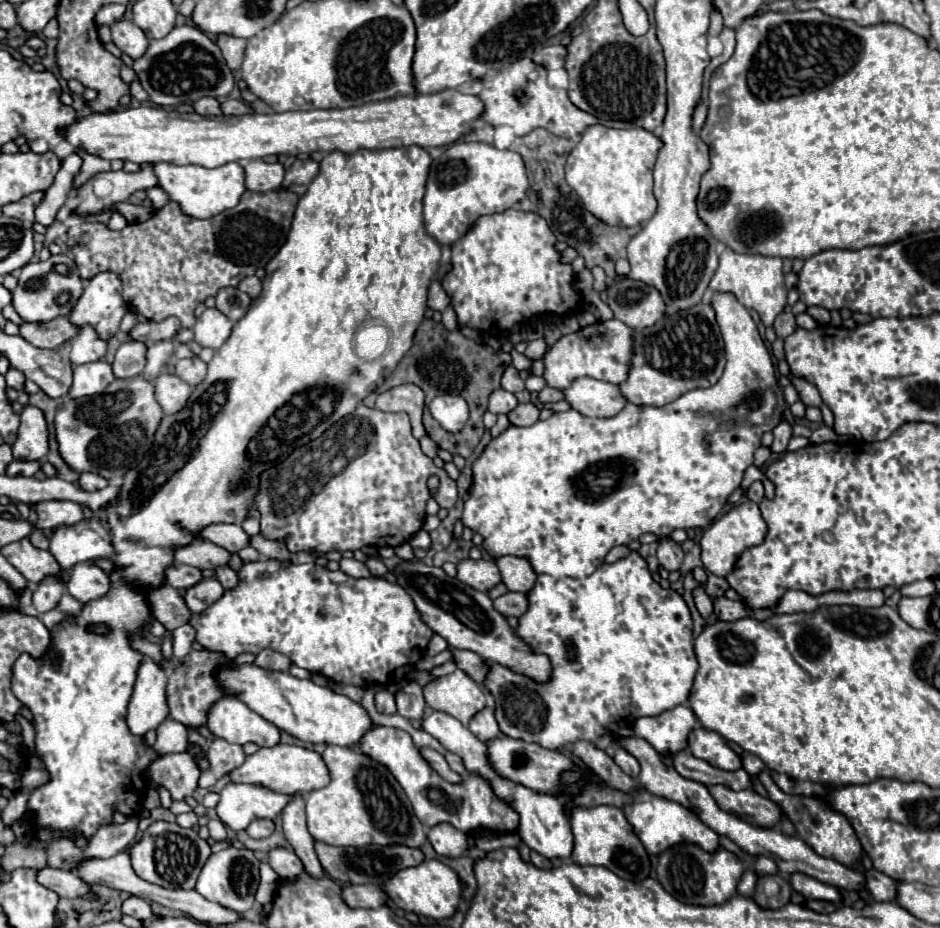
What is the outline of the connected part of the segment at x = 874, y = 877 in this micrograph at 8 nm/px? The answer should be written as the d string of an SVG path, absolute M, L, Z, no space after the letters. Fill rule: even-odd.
M867 871L867 891L873 895L875 901L895 901L897 899L897 881L887 877L881 871Z

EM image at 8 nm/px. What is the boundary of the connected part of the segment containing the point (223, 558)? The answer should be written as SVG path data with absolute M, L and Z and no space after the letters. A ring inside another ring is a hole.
M193 539L187 545L177 545L173 551L173 559L175 563L191 565L197 569L215 569L229 561L229 553L209 541Z

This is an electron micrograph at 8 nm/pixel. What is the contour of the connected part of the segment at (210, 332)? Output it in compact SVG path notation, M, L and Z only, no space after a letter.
M205 309L203 315L197 319L193 333L195 333L195 341L201 347L219 349L231 335L231 329L233 323L223 313L219 313L217 309Z

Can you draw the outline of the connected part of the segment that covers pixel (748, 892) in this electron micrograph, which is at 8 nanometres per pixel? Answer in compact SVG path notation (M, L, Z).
M747 869L745 873L743 873L743 877L741 877L741 881L739 881L739 885L737 885L737 893L739 895L745 895L745 897L751 897L753 893L755 893L755 885L757 885L757 875L755 875L755 871L751 871L751 869Z

